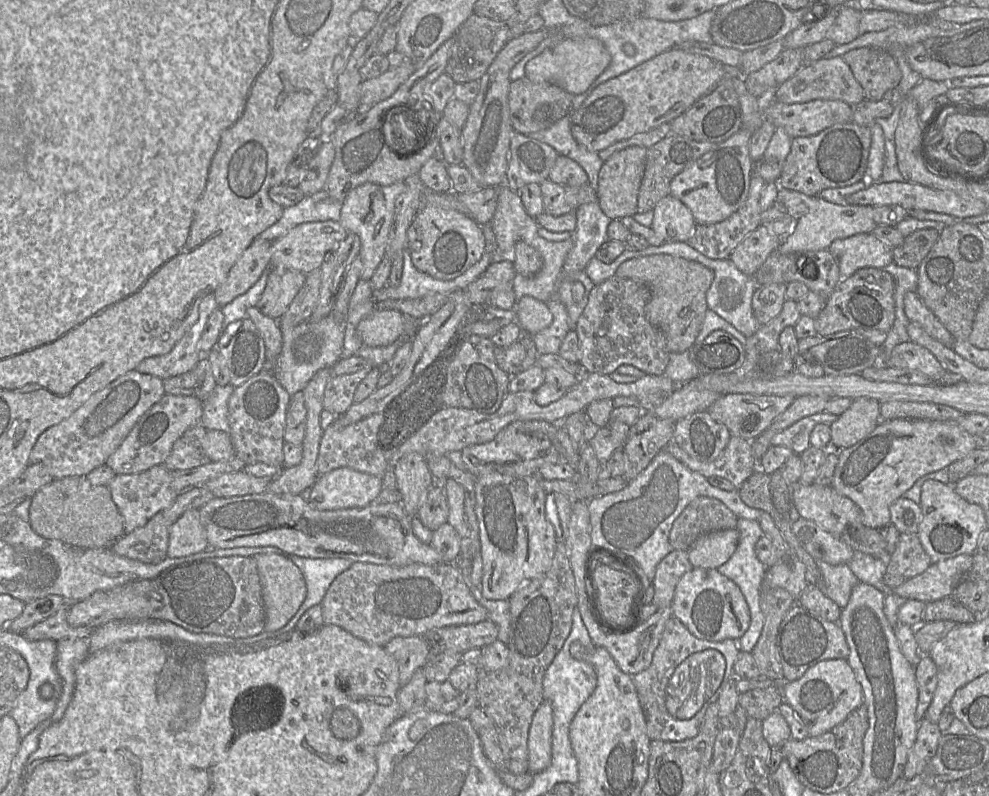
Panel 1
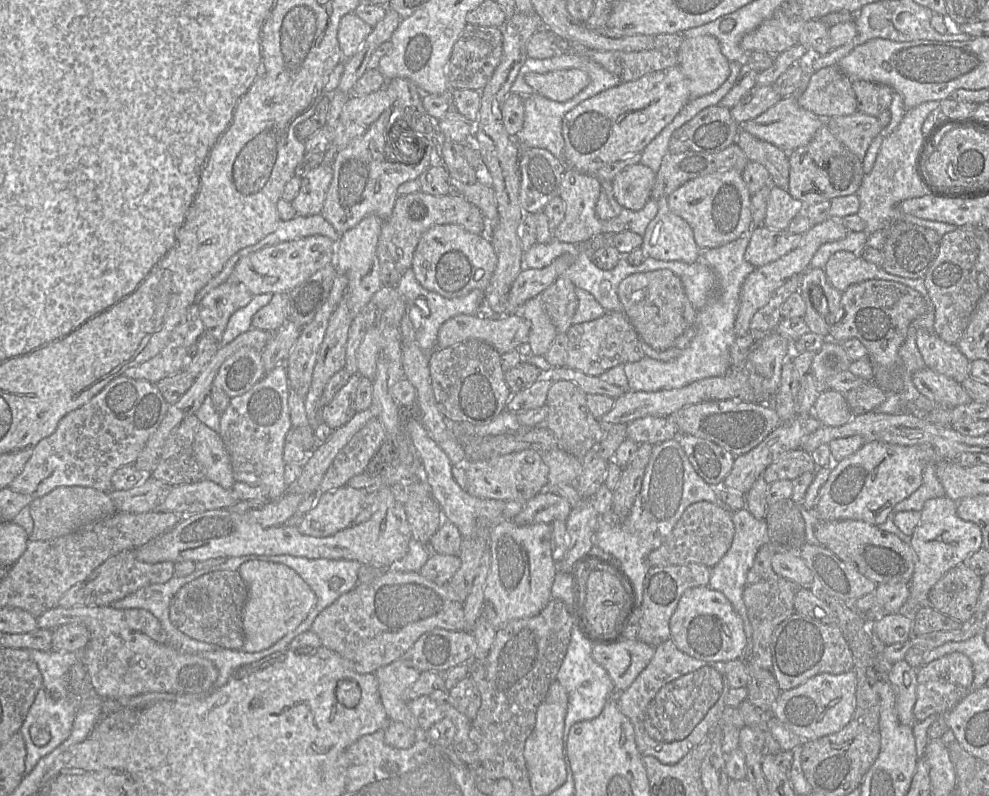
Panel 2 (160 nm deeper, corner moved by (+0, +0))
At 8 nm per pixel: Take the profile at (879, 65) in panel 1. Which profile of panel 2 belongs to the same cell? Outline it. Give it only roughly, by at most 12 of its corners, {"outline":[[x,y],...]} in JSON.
{"outline":[[853,81],[857,111],[878,117],[894,91],[885,84]]}

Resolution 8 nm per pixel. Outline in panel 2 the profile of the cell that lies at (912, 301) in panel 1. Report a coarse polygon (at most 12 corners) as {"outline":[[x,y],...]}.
{"outline":[[917,328],[926,367],[958,383],[970,361],[956,344]]}

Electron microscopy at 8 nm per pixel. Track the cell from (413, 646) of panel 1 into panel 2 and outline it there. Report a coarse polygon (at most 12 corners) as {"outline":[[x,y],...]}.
{"outline":[[401,659],[374,672],[390,721],[419,735],[405,692],[420,672]]}

